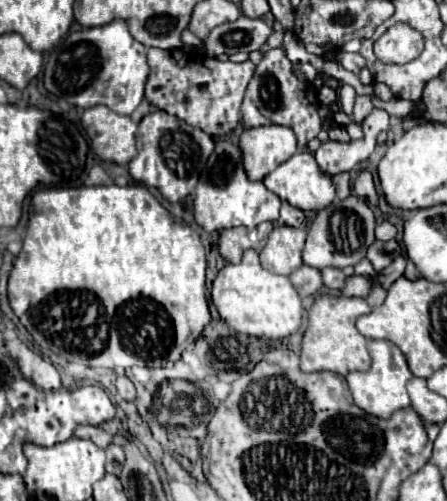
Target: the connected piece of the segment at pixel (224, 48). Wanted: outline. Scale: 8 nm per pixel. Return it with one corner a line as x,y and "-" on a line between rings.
239,16
235,22
227,22
213,28
205,42
205,48
209,56
221,54
231,56
237,52
253,52
259,50
271,34
273,28
263,18
251,20
247,16

